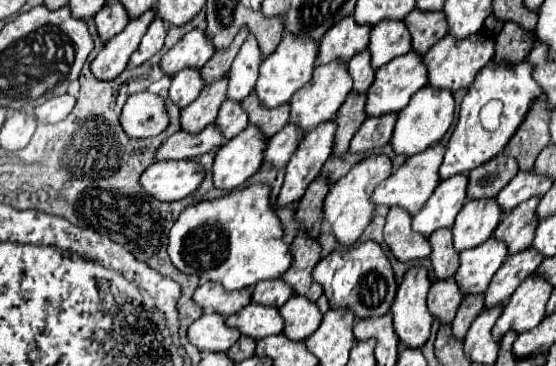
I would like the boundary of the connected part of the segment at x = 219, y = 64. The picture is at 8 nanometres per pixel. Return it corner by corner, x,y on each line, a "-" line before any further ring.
241,28
239,34
235,36
235,40
229,44
229,48
217,50
217,52
209,58
209,62
201,68
201,76
203,76
205,84
211,84
211,82
227,76
227,72
229,72
235,56
237,56
241,44
245,42
245,38
247,38
247,28

